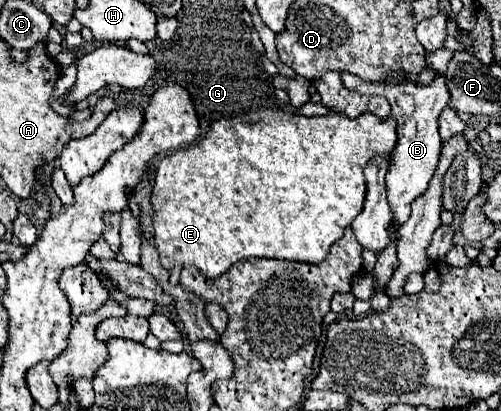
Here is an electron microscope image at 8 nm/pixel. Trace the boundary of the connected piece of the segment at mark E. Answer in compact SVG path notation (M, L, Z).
M257 111L257 113L245 113L245 115L236 115L231 119L221 119L211 125L211 131L191 149L181 149L169 157L165 157L157 171L155 171L155 185L153 185L153 195L151 203L155 209L153 215L153 233L155 233L155 247L161 255L161 265L165 269L173 269L175 263L181 265L193 265L199 269L201 275L213 279L223 275L231 265L237 261L245 261L251 257L265 257L265 259L287 259L287 261L301 261L301 263L321 263L329 247L343 237L345 229L353 223L353 219L361 213L363 203L365 203L365 193L367 193L367 181L363 175L365 165L375 157L385 157L393 151L393 145L397 145L397 121L393 117L377 117L373 113L363 113L357 119L349 119L343 115L323 115L323 117L305 117L289 111Z

